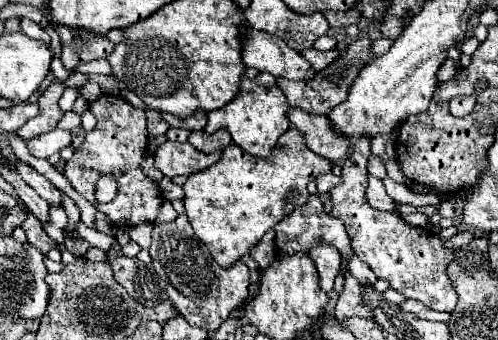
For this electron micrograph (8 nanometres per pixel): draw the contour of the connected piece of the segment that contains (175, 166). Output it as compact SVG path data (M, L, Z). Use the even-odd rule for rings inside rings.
M164 142L156 148L154 152L154 166L158 170L164 172L164 176L172 178L172 176L178 176L178 174L184 174L184 176L190 176L190 174L196 174L200 170L206 170L208 166L212 166L214 162L218 162L222 156L220 150L212 152L212 154L206 154L206 152L200 152L196 150L190 142Z

